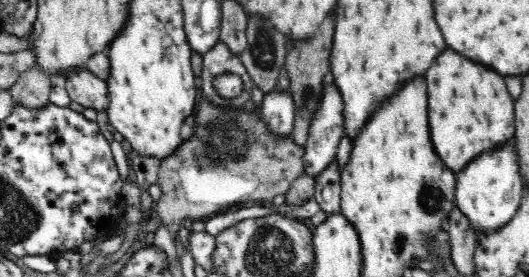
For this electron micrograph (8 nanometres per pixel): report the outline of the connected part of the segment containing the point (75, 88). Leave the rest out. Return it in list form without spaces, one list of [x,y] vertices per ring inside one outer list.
[[[82,70],[70,74],[68,80],[63,84],[72,101],[81,104],[83,107],[100,110],[107,110],[109,103],[108,85],[92,72]]]

